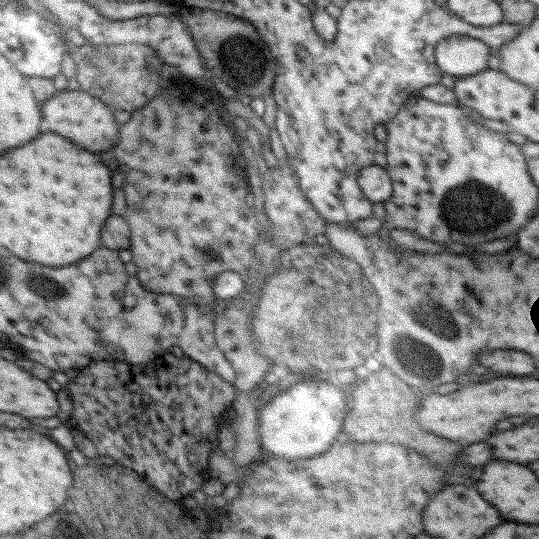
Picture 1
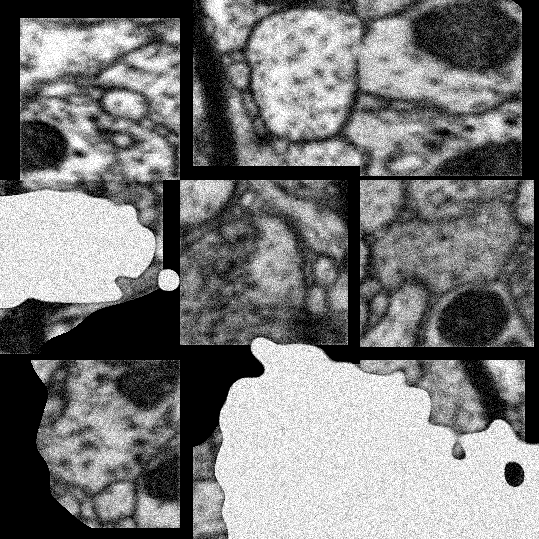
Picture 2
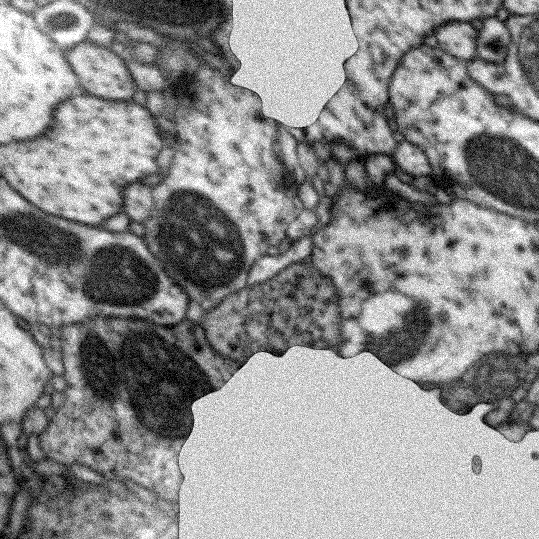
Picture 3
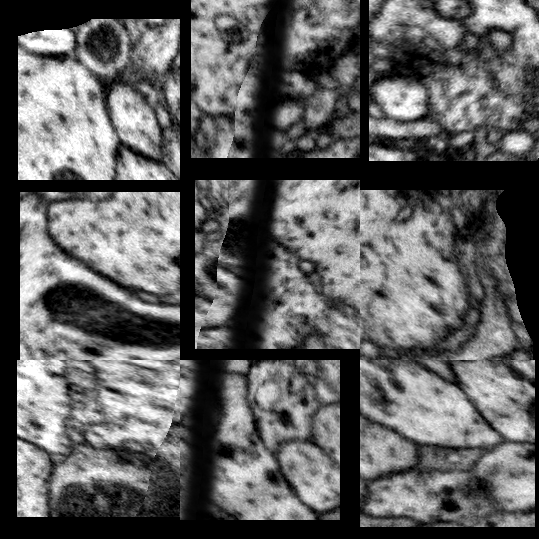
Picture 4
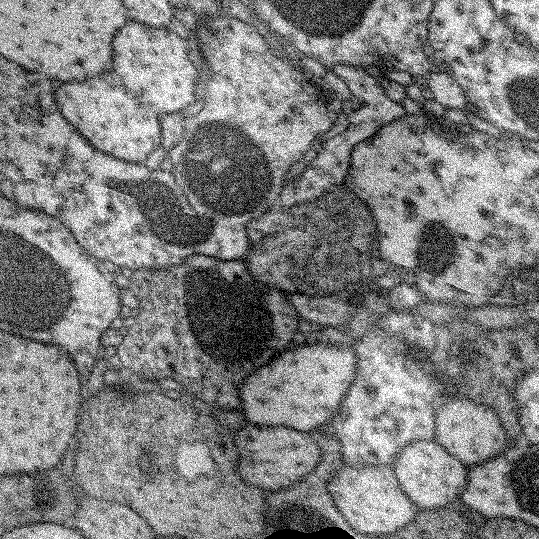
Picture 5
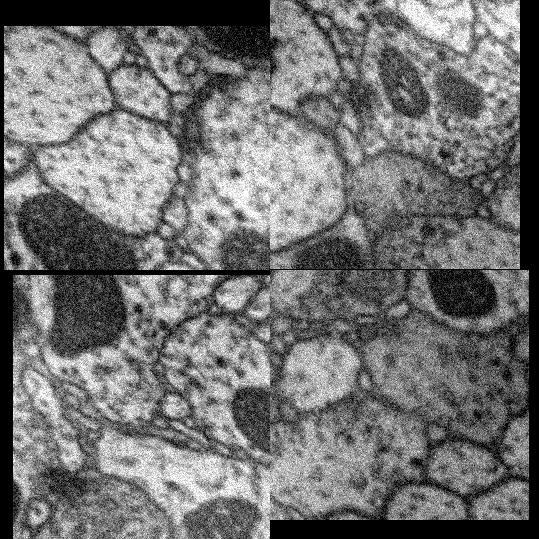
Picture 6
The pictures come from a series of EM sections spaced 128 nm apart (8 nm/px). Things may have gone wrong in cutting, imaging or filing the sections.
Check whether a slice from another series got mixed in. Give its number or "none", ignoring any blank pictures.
none

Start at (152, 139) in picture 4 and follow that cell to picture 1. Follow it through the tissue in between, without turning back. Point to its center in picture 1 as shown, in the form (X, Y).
(74, 115)

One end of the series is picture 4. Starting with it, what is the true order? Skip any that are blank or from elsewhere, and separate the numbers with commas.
4, 5, 3, 6, 2, 1

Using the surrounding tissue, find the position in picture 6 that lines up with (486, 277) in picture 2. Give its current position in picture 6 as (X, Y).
(431, 314)

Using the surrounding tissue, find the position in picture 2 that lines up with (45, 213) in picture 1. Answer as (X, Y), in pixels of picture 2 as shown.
(293, 55)

